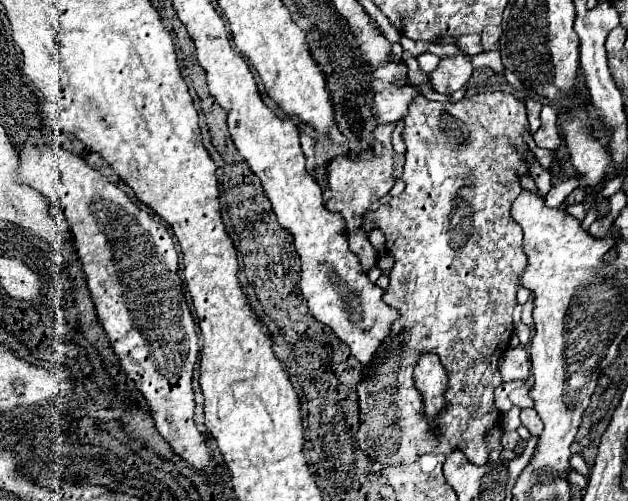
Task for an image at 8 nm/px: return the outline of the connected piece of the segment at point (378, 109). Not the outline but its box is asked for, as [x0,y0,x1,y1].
[371,85,419,123]

